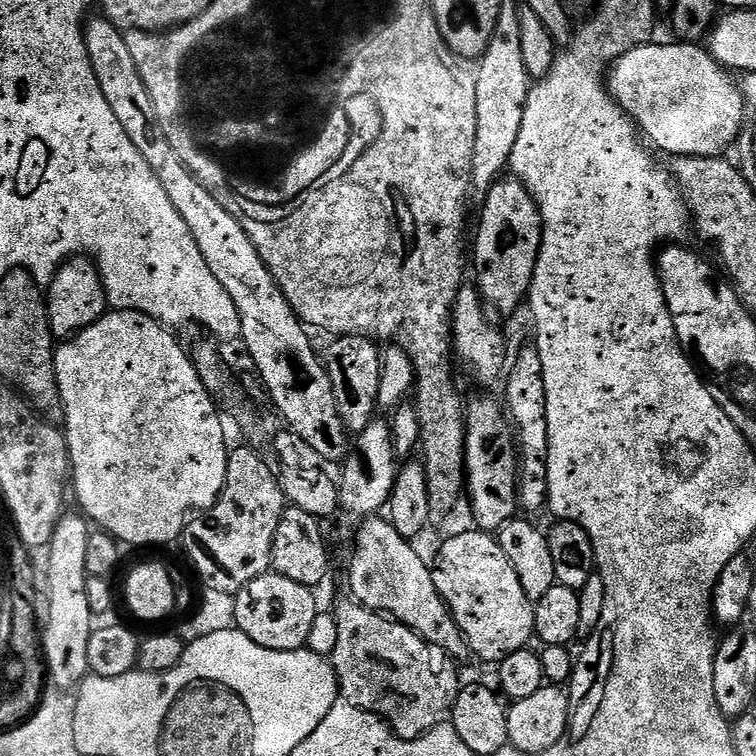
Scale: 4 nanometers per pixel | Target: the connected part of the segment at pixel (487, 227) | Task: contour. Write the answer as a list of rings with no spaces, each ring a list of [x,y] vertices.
[[[501,178],[488,191],[488,197],[483,208],[479,209],[478,216],[480,229],[476,232],[475,283],[485,305],[493,309],[496,307],[500,312],[512,312],[519,304],[525,303],[527,294],[532,289],[544,233],[540,208],[522,181]]]

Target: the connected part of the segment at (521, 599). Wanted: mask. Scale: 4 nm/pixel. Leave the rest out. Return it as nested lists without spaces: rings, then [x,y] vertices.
[[[484,530],[471,531],[472,532],[460,532],[457,536],[450,537],[449,540],[437,550],[436,557],[431,557],[430,567],[432,577],[434,578],[434,586],[438,590],[438,594],[444,599],[450,611],[452,611],[452,617],[458,622],[458,626],[462,630],[466,642],[471,646],[473,657],[475,657],[477,661],[480,659],[499,662],[507,658],[510,654],[529,647],[530,641],[528,641],[528,639],[533,639],[536,630],[536,609],[533,601],[526,598],[526,594],[522,590],[522,582],[518,582],[518,574],[514,574],[514,566],[510,566],[510,558],[506,558],[506,554],[502,554],[502,546],[500,545],[499,539]]]

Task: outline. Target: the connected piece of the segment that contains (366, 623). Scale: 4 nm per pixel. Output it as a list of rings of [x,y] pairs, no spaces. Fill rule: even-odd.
[[[355,602],[347,603],[334,608],[338,622],[338,646],[334,646],[330,657],[343,699],[364,712],[372,712],[380,719],[387,720],[393,732],[402,740],[417,740],[434,726],[445,723],[452,715],[452,707],[462,687],[462,679],[456,673],[457,665],[452,657],[440,648],[432,647],[414,629],[406,627],[399,620],[372,612]]]

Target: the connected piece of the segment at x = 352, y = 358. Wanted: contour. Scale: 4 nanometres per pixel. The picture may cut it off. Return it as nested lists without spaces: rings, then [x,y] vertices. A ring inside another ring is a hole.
[[[364,334],[355,336],[341,336],[333,339],[332,353],[326,356],[326,367],[328,377],[334,386],[334,402],[338,402],[338,414],[342,418],[345,428],[349,433],[358,434],[366,430],[368,423],[377,415],[379,402],[379,378],[382,352],[375,339],[369,338]]]

